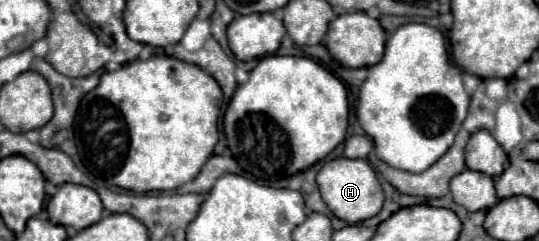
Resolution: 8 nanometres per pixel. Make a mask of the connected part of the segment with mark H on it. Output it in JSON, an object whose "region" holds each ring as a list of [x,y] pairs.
{"region":[[[335,158],[335,160],[325,162],[321,166],[321,170],[317,172],[317,186],[319,186],[321,198],[327,204],[327,208],[337,218],[341,218],[349,224],[357,224],[357,222],[363,222],[367,218],[373,218],[375,214],[379,214],[379,210],[383,206],[383,188],[377,180],[375,170],[369,166],[367,160]]]}

